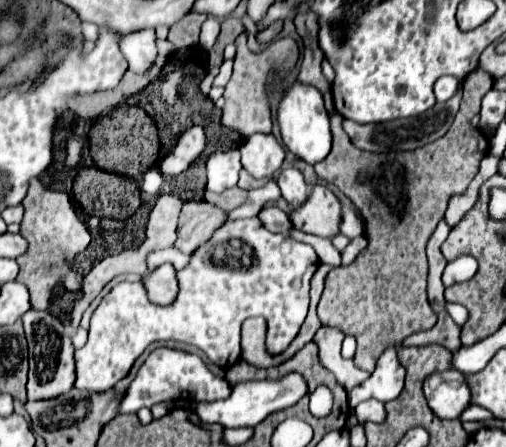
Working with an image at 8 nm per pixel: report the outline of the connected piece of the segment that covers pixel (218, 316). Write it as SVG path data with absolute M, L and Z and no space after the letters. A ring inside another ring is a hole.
M258 218L226 220L214 230L212 238L200 244L186 268L178 270L178 296L168 306L152 304L142 288L142 282L116 284L98 304L90 318L88 342L74 352L76 382L74 388L88 392L106 392L114 388L132 368L134 360L146 350L146 344L156 340L182 340L200 348L208 360L220 368L230 368L240 360L240 326L250 316L262 316L268 320L266 350L276 356L284 352L298 334L308 312L310 278L318 268L318 256L312 246L292 240L288 234L274 234L262 226Z

